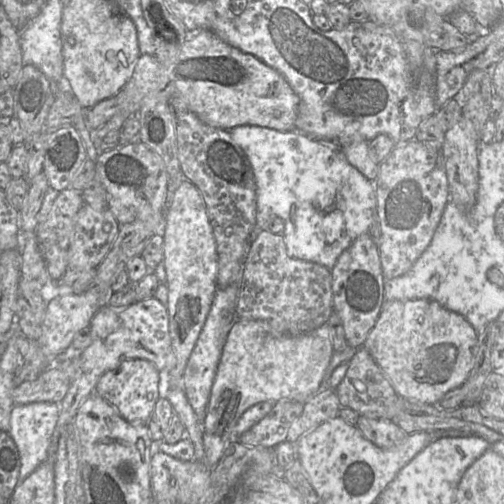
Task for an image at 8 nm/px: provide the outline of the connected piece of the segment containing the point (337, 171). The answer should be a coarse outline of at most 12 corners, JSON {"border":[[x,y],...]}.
{"border":[[298,130],[228,131],[256,181],[249,244],[332,270],[376,218],[374,182]]}

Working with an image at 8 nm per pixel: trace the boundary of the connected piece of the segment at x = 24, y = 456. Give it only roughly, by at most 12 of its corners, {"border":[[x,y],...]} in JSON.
{"border":[[60,403],[14,406],[19,482],[48,458]]}

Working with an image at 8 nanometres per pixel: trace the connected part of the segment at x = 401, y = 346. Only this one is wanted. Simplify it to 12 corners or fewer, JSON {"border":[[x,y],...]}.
{"border":[[435,300],[385,301],[364,347],[395,392],[437,405],[478,333]]}

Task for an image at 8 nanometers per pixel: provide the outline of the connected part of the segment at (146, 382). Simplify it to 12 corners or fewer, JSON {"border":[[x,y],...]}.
{"border":[[129,359],[95,392],[130,423],[148,423],[160,371]]}

